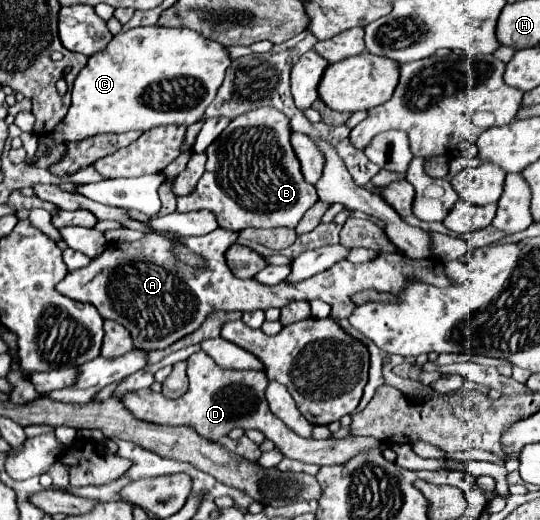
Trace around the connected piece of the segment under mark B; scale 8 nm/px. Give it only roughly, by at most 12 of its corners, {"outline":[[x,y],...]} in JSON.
{"outline":[[259,107],[207,149],[177,211],[293,229],[319,197],[289,119]]}

